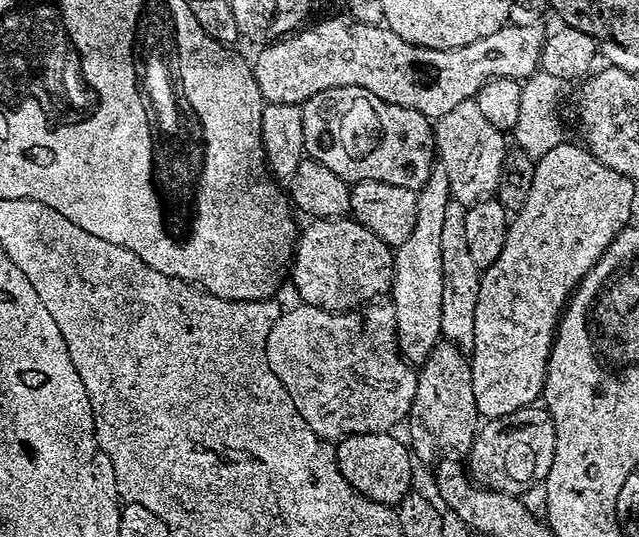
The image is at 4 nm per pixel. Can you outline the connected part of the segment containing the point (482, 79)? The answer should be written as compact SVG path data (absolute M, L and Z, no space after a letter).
M330 17L311 29L299 28L259 48L262 50L259 51L258 58L253 58L252 68L256 83L262 92L263 102L301 105L303 101L325 89L355 85L372 91L388 103L420 111L420 115L437 119L448 115L452 107L460 107L460 103L475 100L489 81L507 77L513 81L525 82L535 76L534 72L539 72L542 63L544 32L542 33L541 24L516 27L508 23L500 31L492 31L492 35L471 45L455 49L422 49L418 45L410 45L404 39L400 39L400 35L382 25L365 25L342 17Z

